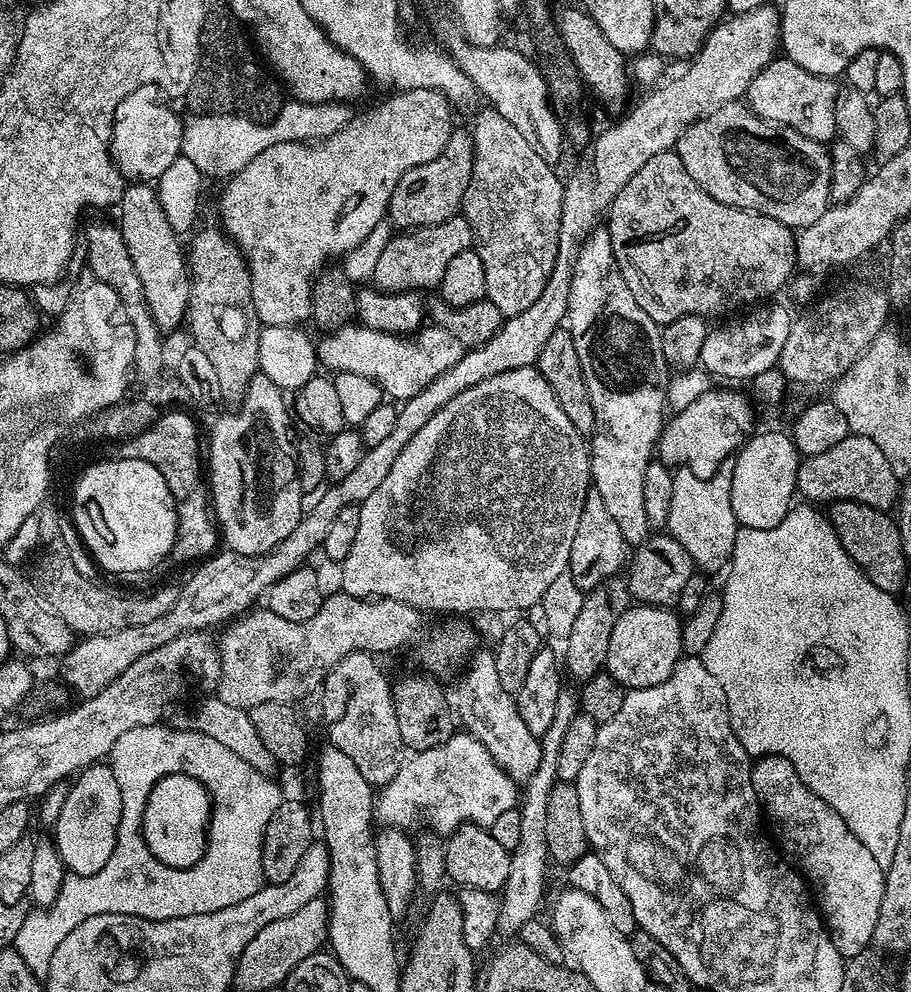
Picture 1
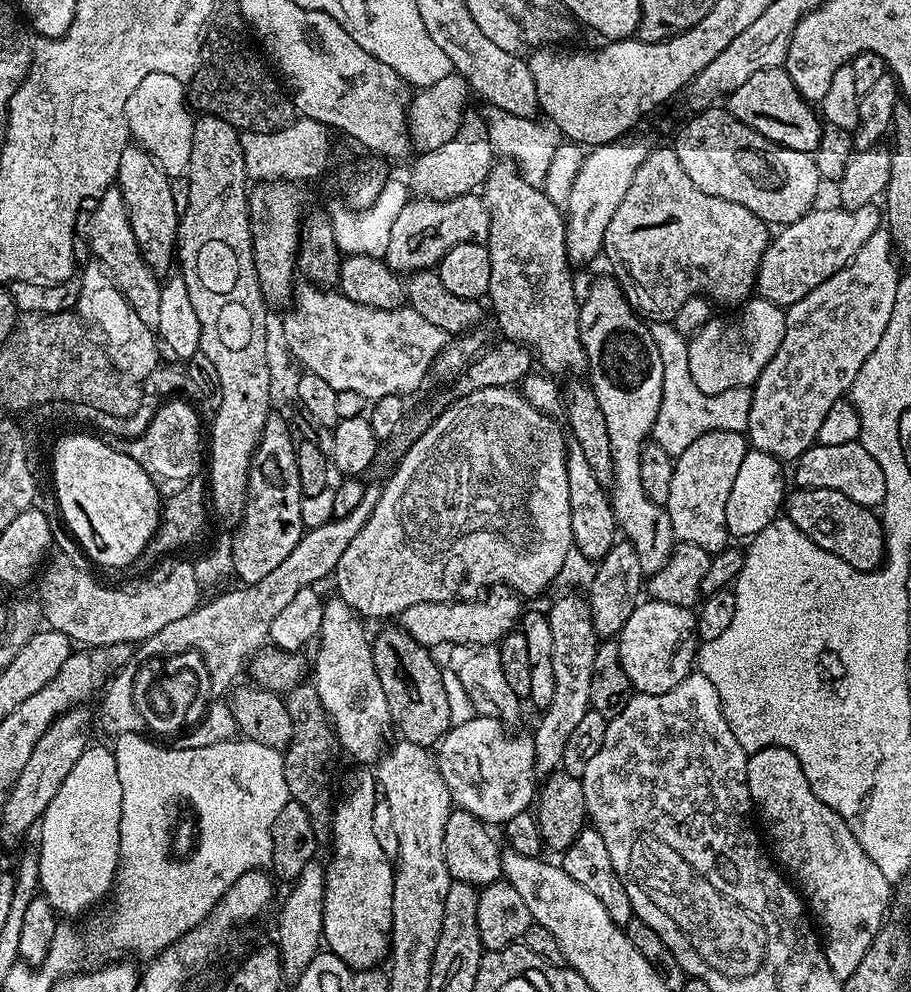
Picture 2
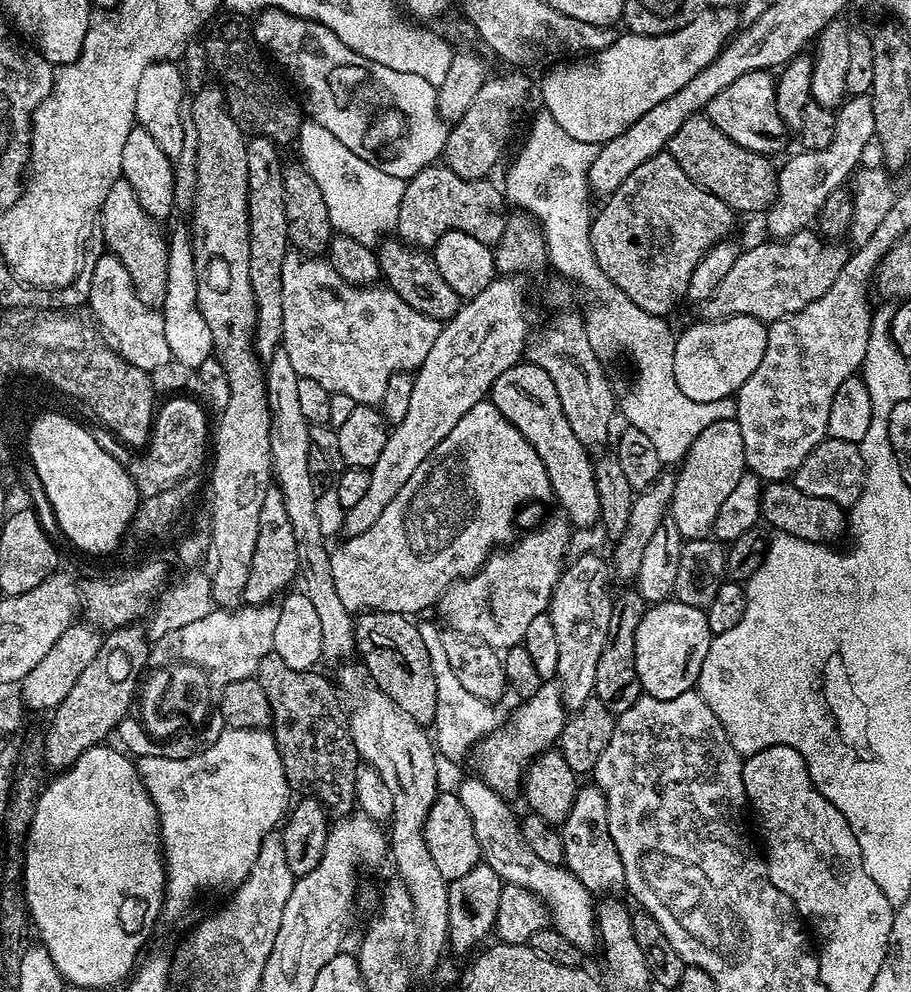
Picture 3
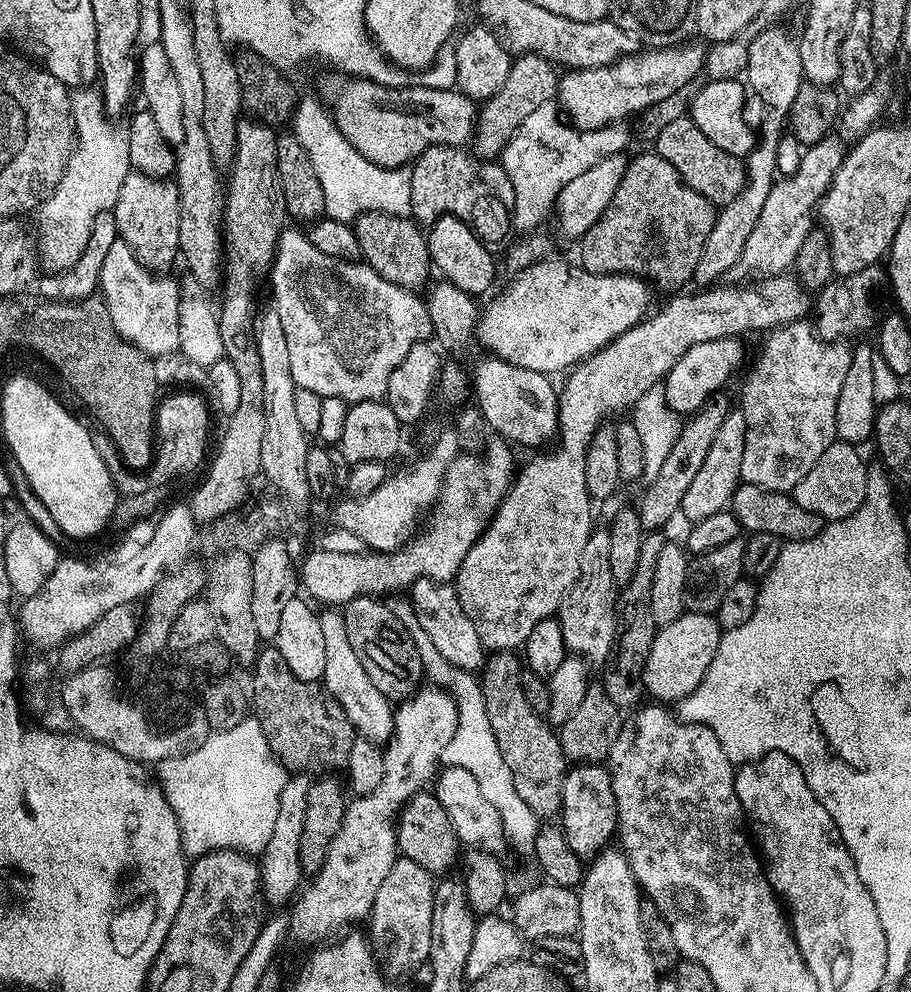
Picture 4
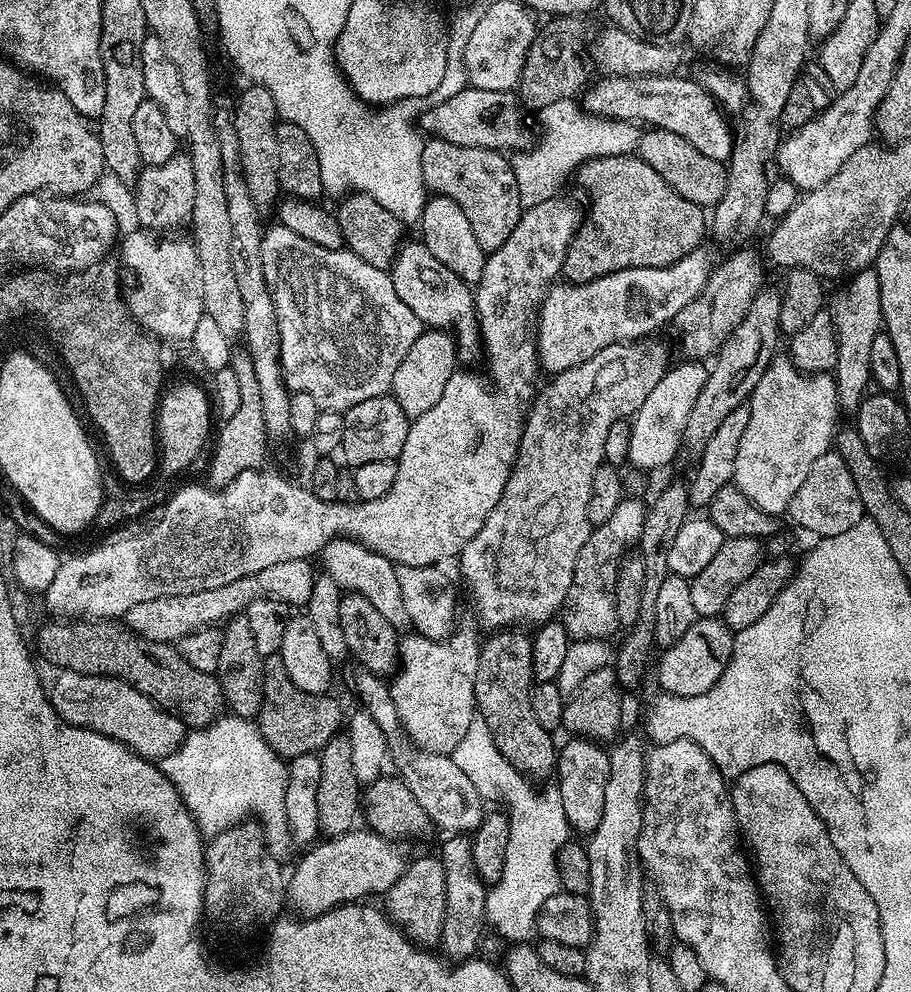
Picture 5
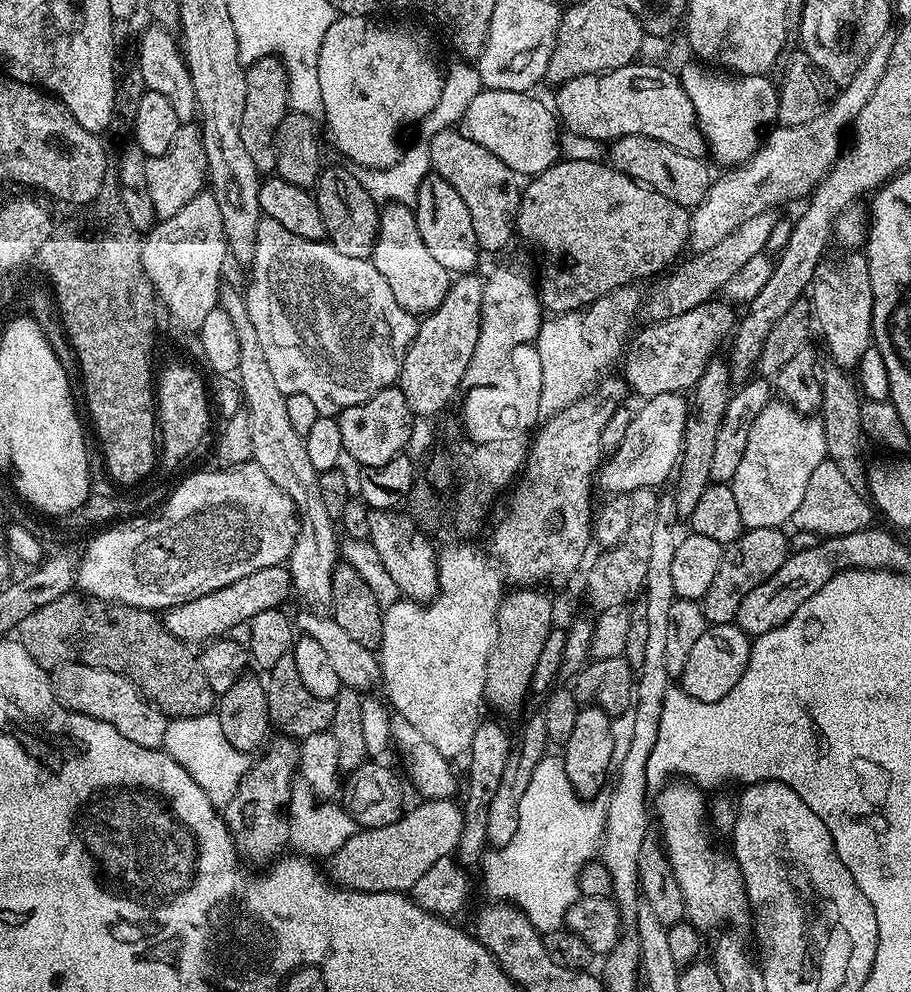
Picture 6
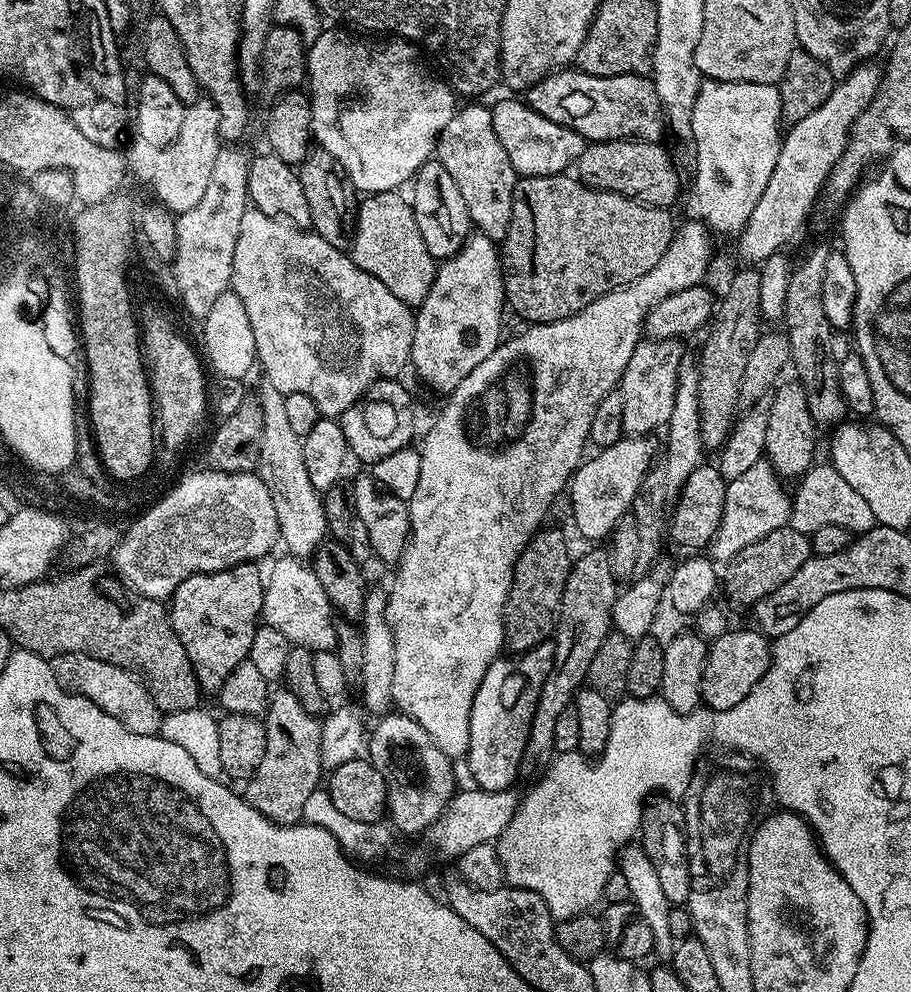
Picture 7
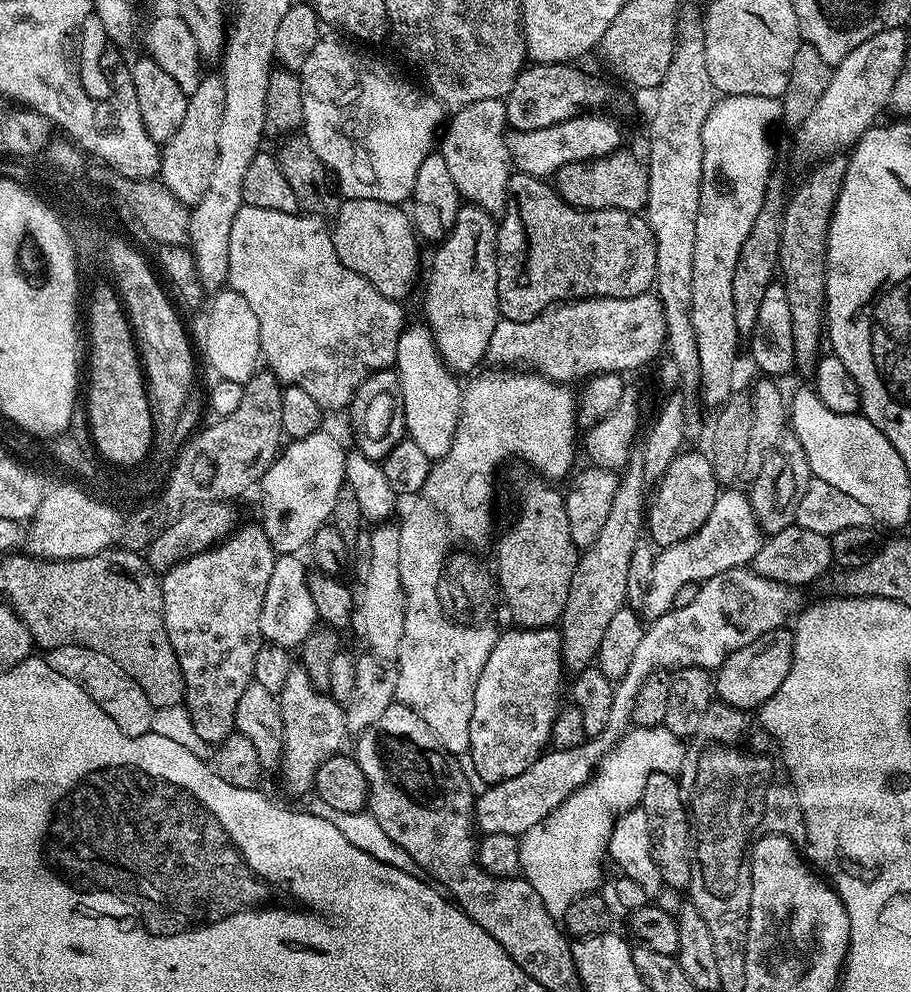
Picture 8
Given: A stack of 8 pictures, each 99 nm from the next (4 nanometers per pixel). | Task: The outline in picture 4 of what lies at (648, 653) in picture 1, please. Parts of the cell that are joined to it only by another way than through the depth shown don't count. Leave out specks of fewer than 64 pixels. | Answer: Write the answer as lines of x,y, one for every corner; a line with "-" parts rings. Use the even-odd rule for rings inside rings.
695,610
685,611
674,622
657,627
654,646
650,646
650,654
646,654
645,693
653,696
656,702
684,700
698,686
698,682
702,682
706,670
710,670
721,635
722,629
715,615

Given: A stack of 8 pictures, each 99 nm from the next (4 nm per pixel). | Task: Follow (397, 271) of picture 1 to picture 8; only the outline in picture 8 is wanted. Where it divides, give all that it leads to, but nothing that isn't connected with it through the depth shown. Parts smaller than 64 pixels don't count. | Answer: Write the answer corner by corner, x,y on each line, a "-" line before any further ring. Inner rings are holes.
486,98
482,102
455,109
438,144
442,158
446,158
450,178
454,178
454,186
460,191
461,197
467,203
486,210
493,218
499,217
504,211
508,201
508,183
514,171
510,140
504,137
507,123
507,103

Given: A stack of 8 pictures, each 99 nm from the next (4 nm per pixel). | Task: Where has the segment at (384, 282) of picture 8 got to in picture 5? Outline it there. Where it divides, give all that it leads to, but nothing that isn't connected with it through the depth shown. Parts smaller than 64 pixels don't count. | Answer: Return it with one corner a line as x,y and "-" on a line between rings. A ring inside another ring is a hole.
409,239
400,245
396,259
392,261
390,275
398,298
418,314
421,325
432,330
447,330
456,342
459,359
480,360
482,356
479,318
476,316
476,297
473,289
454,270
442,266
434,254
419,239

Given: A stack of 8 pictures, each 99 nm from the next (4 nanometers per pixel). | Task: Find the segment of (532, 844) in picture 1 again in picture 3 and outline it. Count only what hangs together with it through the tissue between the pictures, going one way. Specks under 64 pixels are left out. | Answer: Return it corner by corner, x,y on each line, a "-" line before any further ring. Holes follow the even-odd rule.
588,552
569,563
560,573
548,604
548,617
554,622
558,642
558,670
555,681
560,685
562,702
569,713
574,713
594,696
594,678
598,671
598,657
610,630
614,611
613,593
608,593
610,564
594,553

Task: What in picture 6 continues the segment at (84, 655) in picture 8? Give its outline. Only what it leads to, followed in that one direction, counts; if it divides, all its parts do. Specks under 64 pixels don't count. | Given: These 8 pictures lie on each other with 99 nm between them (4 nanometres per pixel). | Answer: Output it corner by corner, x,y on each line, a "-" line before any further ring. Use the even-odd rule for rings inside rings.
59,664
51,669
50,675
52,693
62,706
86,714
90,718
110,722
110,726
114,726
118,734
130,738
130,742
138,742
138,746
161,747
168,720
151,700
144,699
136,684
122,674
85,664

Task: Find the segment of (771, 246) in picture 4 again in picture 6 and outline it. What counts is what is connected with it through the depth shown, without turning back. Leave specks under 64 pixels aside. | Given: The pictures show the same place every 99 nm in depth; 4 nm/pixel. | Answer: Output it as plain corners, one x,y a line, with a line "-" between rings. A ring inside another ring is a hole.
713,298
707,304
699,304
697,308
686,314
678,314
669,320
657,320
649,323
649,328
642,329
640,333
637,331
631,337
626,348
626,355
622,360
622,368
624,364
622,376
627,381
627,387
633,393
636,391
640,398
647,398
671,392
684,394
695,388
698,378
702,378
702,370
706,370
706,366
719,353
716,351
719,350
720,343
724,339
725,343
733,335
738,323
737,309
731,303
719,304
718,301
719,299

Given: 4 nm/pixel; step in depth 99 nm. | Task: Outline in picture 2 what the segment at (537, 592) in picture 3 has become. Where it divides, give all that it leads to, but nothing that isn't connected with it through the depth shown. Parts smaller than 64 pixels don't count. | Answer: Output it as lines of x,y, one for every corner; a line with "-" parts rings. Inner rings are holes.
496,586
483,598
475,600
449,600
446,604
418,602
400,613
398,622
403,632
410,634
410,638
414,638
414,642
424,645
429,650
436,650
439,644
444,644
443,646
453,644
499,645
500,639
507,632
513,631
521,619
520,603
522,600
517,593
503,586

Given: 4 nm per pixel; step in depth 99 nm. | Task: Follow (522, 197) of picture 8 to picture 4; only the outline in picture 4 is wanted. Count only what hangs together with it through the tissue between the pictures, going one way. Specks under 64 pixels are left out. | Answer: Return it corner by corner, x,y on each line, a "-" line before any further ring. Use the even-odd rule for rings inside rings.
656,151
632,156
613,200
579,241
579,263
594,274
627,274
647,280
657,289
683,289
680,287
692,280
698,254
714,230
717,211
717,205
686,186
678,170

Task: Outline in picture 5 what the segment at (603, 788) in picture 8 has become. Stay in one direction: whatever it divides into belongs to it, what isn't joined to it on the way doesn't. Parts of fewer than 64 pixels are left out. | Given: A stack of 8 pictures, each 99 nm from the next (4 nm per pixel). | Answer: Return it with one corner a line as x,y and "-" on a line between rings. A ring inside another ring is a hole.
483,718
470,722
466,738
450,754
466,778
474,782
474,790
488,802
501,800
508,813
510,838
506,842
506,866
502,878
488,888
486,898
486,921
496,927
496,932
508,942
528,942
537,935
536,919
542,906
555,892
561,891
558,878
558,854
569,843
570,829
562,810
559,791
535,792
533,781
523,776
509,760
500,753
492,741
490,726

